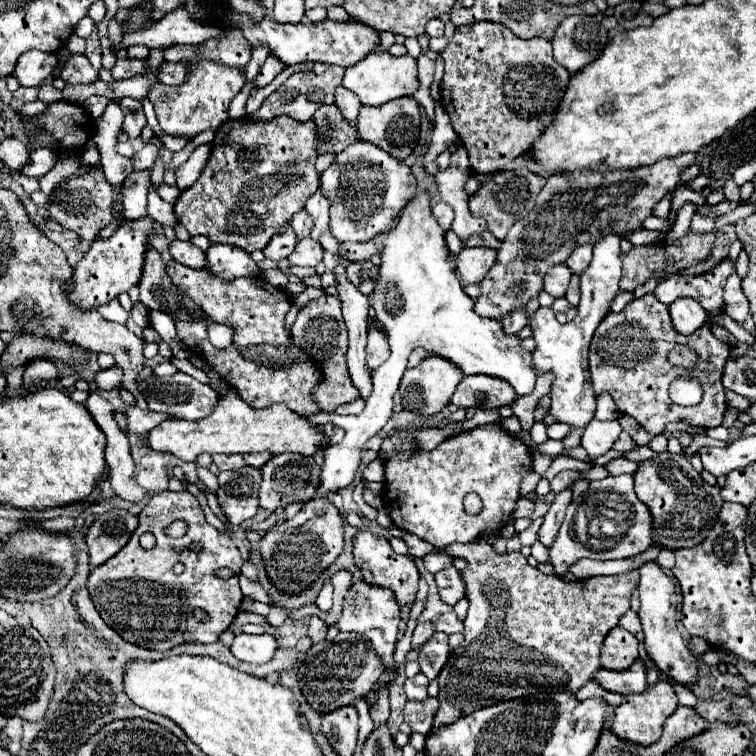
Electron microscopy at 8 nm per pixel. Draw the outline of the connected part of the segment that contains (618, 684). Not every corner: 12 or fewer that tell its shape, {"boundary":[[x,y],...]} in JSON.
{"boundary":[[644,664],[630,670],[602,668],[592,680],[604,690],[634,694],[646,688]]}

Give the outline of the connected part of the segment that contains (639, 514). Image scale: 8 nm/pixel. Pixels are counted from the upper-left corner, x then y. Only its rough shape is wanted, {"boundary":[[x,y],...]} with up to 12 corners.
{"boundary":[[630,474],[590,482],[550,548],[556,576],[580,558],[652,546]]}

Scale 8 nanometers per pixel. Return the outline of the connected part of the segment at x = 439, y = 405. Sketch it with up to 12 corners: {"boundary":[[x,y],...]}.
{"boundary":[[424,358],[402,376],[404,410],[434,416],[464,374],[446,358]]}

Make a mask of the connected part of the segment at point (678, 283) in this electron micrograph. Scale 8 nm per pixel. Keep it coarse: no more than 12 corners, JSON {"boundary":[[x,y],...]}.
{"boundary":[[726,258],[704,276],[674,274],[652,292],[660,302],[694,298],[706,312],[724,306],[734,264]]}

